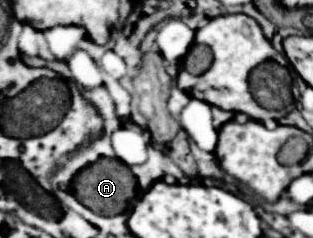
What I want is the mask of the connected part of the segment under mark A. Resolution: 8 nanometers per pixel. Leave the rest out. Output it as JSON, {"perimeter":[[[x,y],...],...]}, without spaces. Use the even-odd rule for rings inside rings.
{"perimeter":[[[101,157],[87,169],[83,169],[77,179],[73,179],[73,195],[89,209],[93,209],[99,215],[119,215],[125,213],[127,203],[137,195],[137,177],[131,173],[131,169],[119,161],[119,159],[107,159]],[[75,181],[77,181],[77,191],[75,191]],[[131,183],[135,183],[135,191],[131,191]]]}

